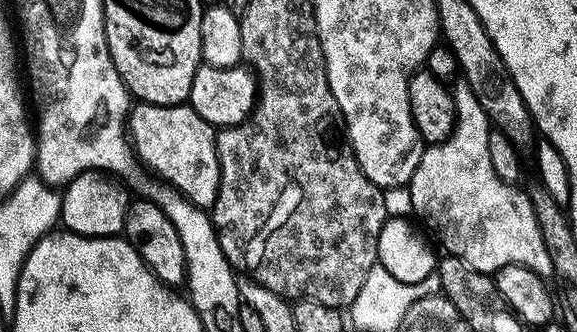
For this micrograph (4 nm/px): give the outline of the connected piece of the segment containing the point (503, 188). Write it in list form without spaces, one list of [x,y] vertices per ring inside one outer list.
[[[460,84],[455,87],[454,97],[456,100],[456,127],[454,132],[445,140],[445,142],[438,143],[437,146],[428,146],[425,149],[422,160],[418,164],[418,168],[414,172],[410,189],[413,194],[413,215],[416,218],[420,217],[430,229],[436,233],[436,238],[445,246],[447,253],[453,258],[460,258],[470,268],[474,268],[483,274],[491,274],[493,276],[502,268],[507,266],[525,266],[530,268],[530,272],[534,272],[538,276],[542,276],[545,280],[551,279],[552,275],[552,261],[550,260],[550,252],[546,252],[546,240],[542,240],[542,228],[538,224],[538,216],[532,207],[531,197],[527,193],[524,194],[519,185],[512,185],[504,183],[502,179],[498,178],[498,173],[494,172],[493,161],[490,160],[490,136],[494,131],[491,120],[486,116],[486,111],[482,109],[482,104],[478,104],[478,96],[474,96],[474,92],[466,84]]]

